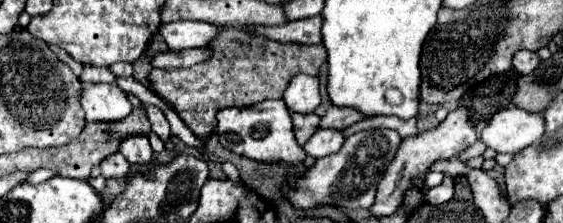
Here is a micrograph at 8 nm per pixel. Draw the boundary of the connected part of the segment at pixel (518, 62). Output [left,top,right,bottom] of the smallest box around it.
[512,51,540,75]

